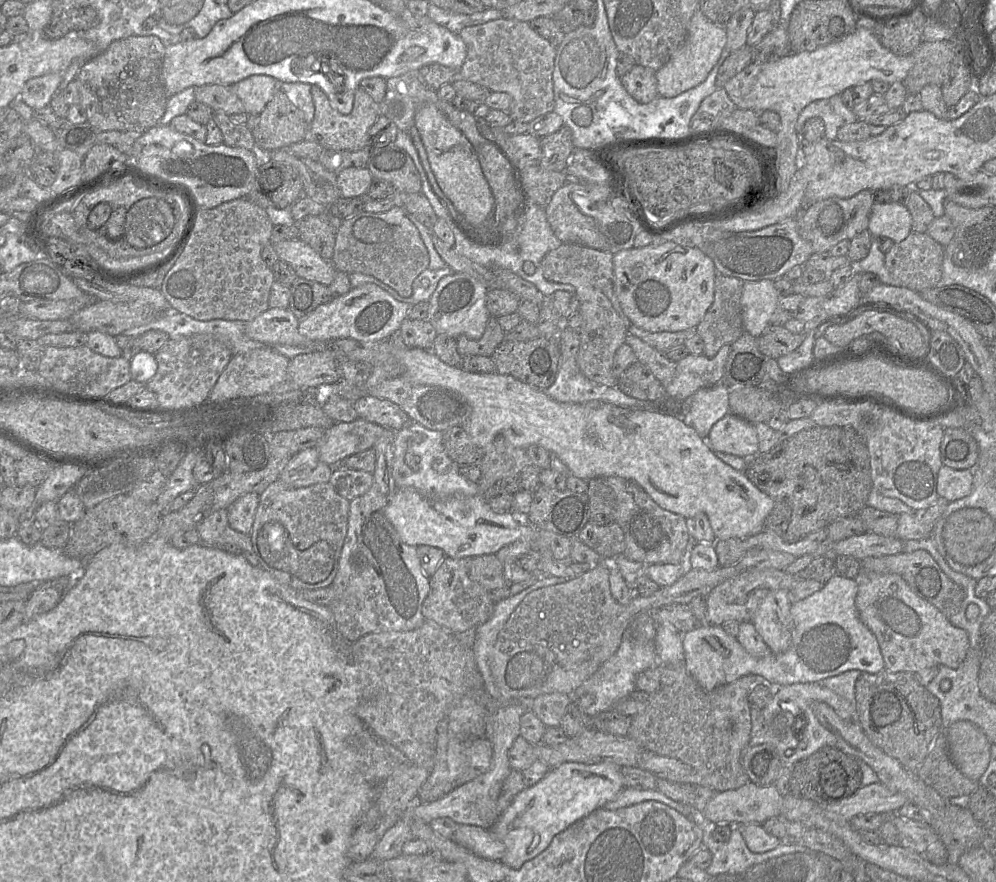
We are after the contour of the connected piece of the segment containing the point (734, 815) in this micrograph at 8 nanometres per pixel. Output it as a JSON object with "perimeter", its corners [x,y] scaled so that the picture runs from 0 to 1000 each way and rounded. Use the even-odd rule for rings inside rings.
{"perimeter":[[[754,887],[743,893],[720,898],[705,920],[709,933],[733,935],[763,934],[782,925],[786,904],[777,890],[761,891]]]}

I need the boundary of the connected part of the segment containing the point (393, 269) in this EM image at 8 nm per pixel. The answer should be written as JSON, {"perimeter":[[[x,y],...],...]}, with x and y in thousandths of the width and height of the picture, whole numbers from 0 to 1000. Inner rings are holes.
{"perimeter":[[[396,232],[383,241],[362,239],[338,253],[335,288],[332,294],[338,307],[349,312],[362,310],[371,312],[398,329],[405,337],[414,333],[415,319],[431,302],[431,287],[422,264],[404,234]]]}

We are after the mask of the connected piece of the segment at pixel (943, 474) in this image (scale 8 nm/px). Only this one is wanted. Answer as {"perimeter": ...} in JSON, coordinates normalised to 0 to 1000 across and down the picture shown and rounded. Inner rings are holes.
{"perimeter":[[[946,527],[941,541],[941,559],[953,569],[966,566],[977,556],[976,533],[960,533]]]}

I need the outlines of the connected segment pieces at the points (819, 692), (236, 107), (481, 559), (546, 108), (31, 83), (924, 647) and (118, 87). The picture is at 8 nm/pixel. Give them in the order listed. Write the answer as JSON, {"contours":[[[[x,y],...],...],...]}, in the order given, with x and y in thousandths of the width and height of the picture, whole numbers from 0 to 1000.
{"contours":[[[[852,760],[819,773],[786,777],[766,804],[753,804],[752,845],[777,846],[785,867],[794,871],[827,846],[839,846],[838,833],[823,821],[814,799],[818,795],[827,796],[834,800],[843,814],[858,815],[858,773],[864,763],[862,760]]],[[[203,96],[196,100],[196,113],[228,130],[246,128],[245,119],[232,98]]],[[[498,628],[482,629],[473,634],[471,653],[490,670],[495,670],[509,661],[505,645],[506,641]]],[[[500,20],[467,31],[461,41],[469,56],[467,69],[462,77],[462,88],[493,104],[512,107],[515,111],[511,126],[514,136],[531,139],[556,126],[555,82],[558,54],[538,37],[531,25]]],[[[50,83],[29,90],[19,111],[33,125],[50,119],[52,110],[60,102],[63,83]]],[[[864,641],[858,685],[864,704],[880,721],[889,759],[893,762],[921,763],[926,759],[945,754],[959,759],[968,749],[974,732],[972,718],[956,709],[942,689],[919,673],[904,652],[866,650]]],[[[130,41],[110,49],[104,58],[85,70],[75,91],[87,137],[100,150],[146,150],[159,142],[169,113],[162,88],[165,60],[166,51],[157,41]]]]}

